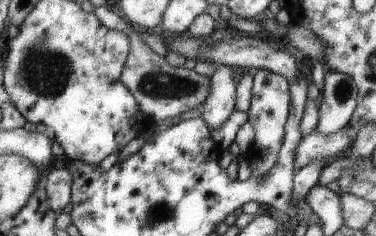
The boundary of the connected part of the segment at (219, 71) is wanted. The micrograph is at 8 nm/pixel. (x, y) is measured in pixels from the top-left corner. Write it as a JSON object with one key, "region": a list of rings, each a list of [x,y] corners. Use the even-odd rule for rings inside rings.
{"region":[[[217,65],[210,76],[208,98],[201,106],[201,117],[212,131],[220,128],[230,118],[236,102],[236,85],[232,68]]]}

